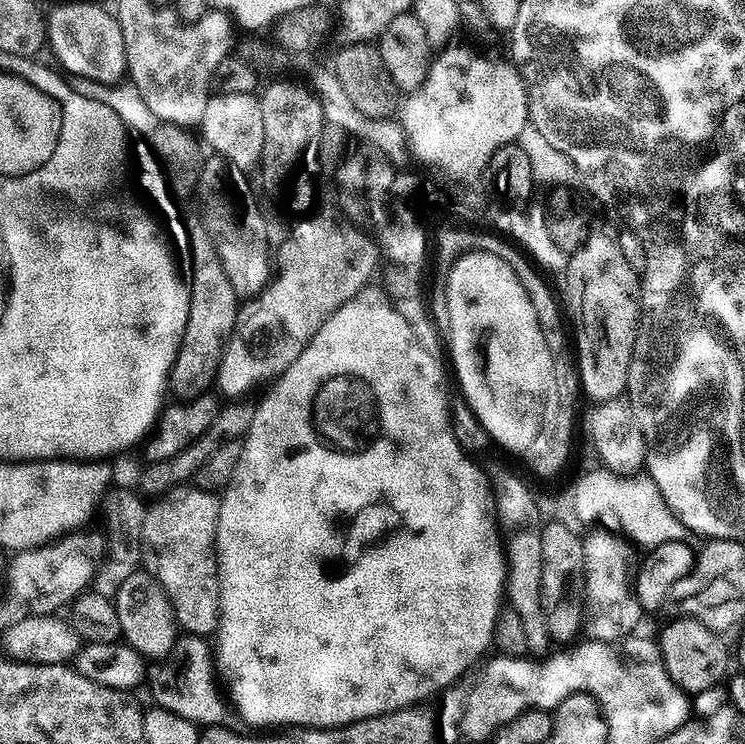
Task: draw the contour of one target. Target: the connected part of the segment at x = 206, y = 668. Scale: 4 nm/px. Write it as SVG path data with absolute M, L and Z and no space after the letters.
M181 635L169 656L165 656L153 668L156 669L153 672L151 669L150 682L152 678L155 707L178 714L197 726L224 726L229 723L230 708L222 692L220 697L220 692L216 689L218 682L214 677L214 652L205 637Z

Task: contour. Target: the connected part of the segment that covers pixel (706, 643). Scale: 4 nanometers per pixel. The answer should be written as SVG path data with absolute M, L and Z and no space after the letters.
M691 616L672 618L667 622L669 624L658 635L658 643L661 660L673 682L687 694L695 694L719 685L720 679L729 675L725 637L710 630L710 626L702 626L702 622L693 620Z

